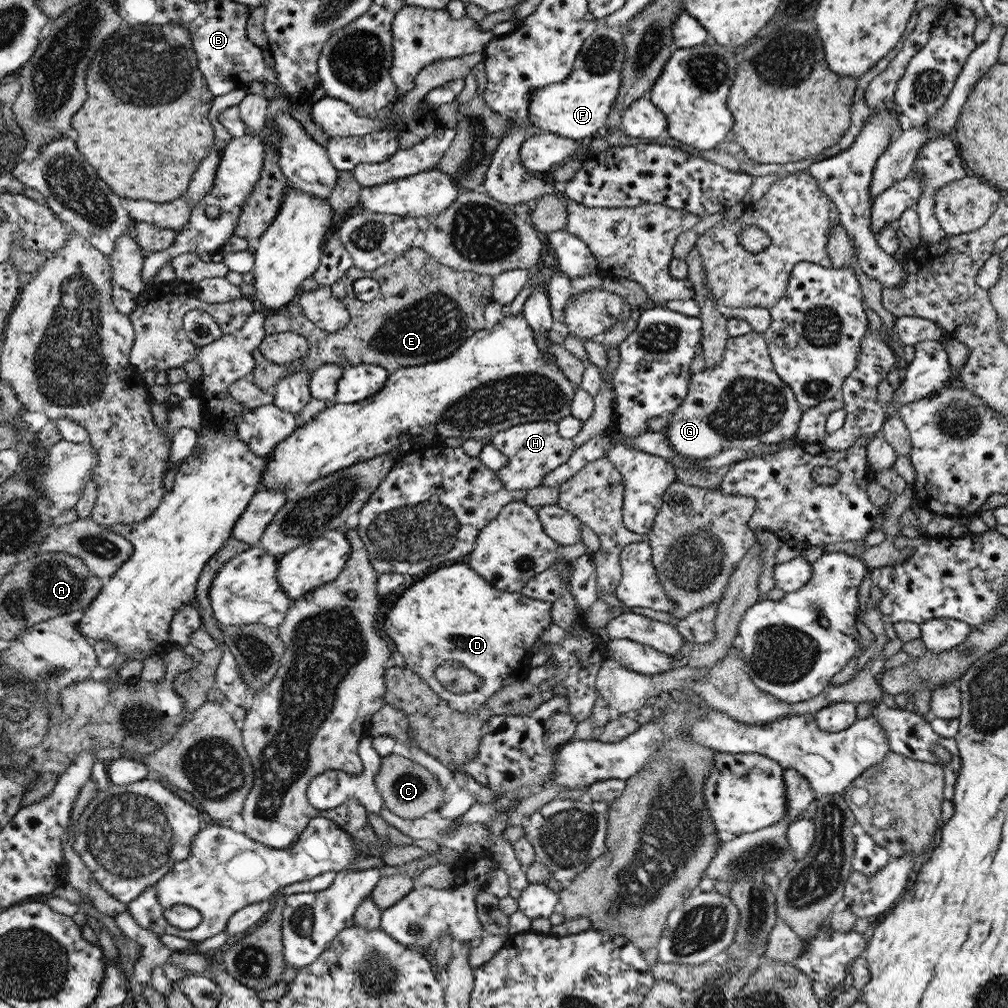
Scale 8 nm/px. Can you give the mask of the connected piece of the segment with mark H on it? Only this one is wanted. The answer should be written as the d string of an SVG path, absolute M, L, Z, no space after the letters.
M528 422L508 427L489 439L489 442L508 458L508 464L497 471L498 477L502 479L502 483L508 491L532 490L532 488L542 485L542 478L548 472L552 472L570 458L575 448L574 442L571 439L562 438L558 434L558 429L555 422Z

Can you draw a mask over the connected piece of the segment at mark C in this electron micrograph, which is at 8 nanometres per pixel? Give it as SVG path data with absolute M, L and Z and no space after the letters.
M396 752L382 757L376 784L384 807L408 820L424 818L427 814L438 811L448 800L436 775L430 773L424 766L409 760L407 756L398 755Z

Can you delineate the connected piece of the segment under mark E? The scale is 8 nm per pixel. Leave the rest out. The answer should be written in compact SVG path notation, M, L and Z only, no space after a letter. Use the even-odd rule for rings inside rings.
M418 248L406 250L400 257L389 261L387 264L376 268L374 271L363 272L358 268L350 268L340 281L331 287L332 295L336 296L349 311L350 323L342 330L330 333L317 329L315 325L305 318L302 308L297 304L288 304L280 311L272 313L266 319L266 335L272 335L291 330L301 334L308 340L308 353L306 357L296 359L288 364L276 364L267 360L259 348L252 355L257 364L249 379L265 392L273 392L277 383L287 378L294 372L314 369L332 363L342 368L359 364L376 364L391 374L400 367L433 363L450 356L456 349L464 344L476 331L485 329L488 325L485 321L484 310L493 296L493 278L480 275L476 272L459 271L437 262L428 252ZM361 278L371 278L380 285L381 296L377 296L372 302L361 302L355 296L353 285Z

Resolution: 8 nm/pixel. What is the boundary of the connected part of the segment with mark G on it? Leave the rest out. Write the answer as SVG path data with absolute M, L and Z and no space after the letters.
M751 330L744 336L729 337L720 364L713 370L705 369L698 374L691 374L686 398L669 416L669 424L662 427L670 447L679 456L698 464L727 448L743 448L748 451L758 444L776 444L795 434L803 410L793 391L776 375L762 333Z

